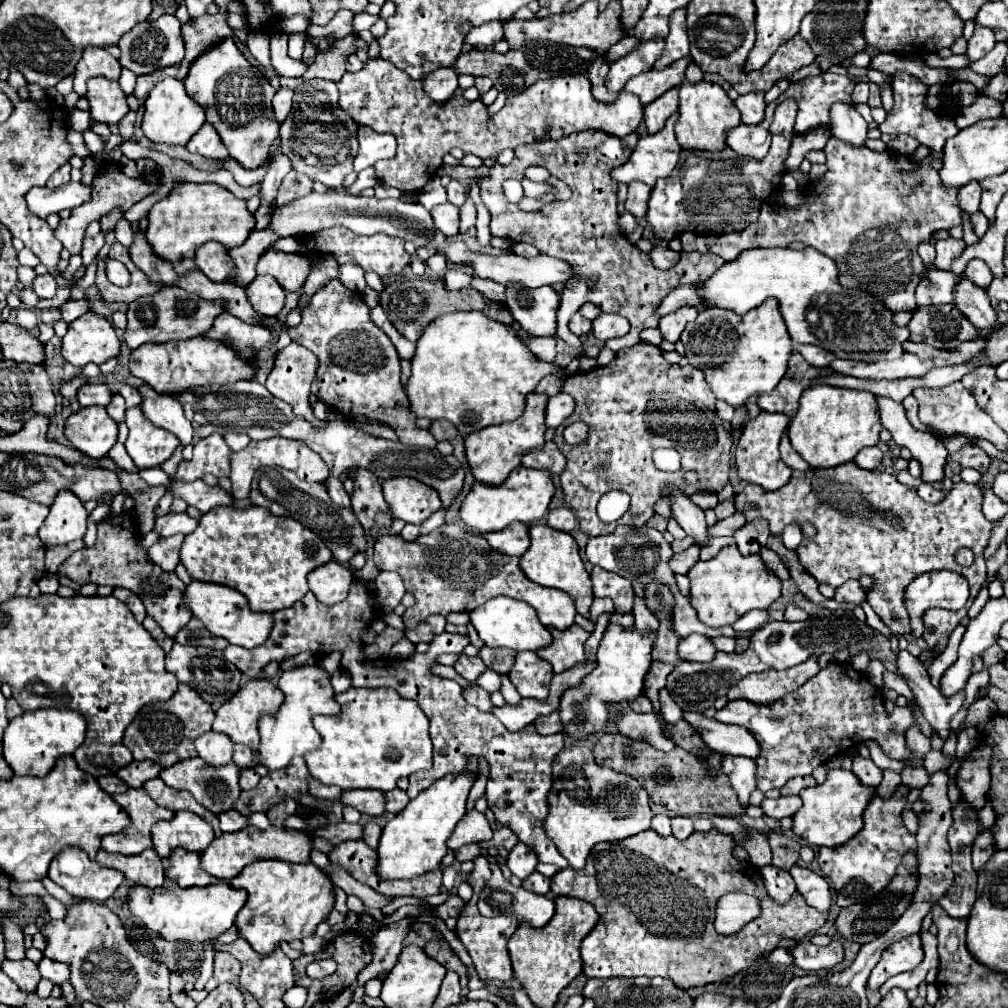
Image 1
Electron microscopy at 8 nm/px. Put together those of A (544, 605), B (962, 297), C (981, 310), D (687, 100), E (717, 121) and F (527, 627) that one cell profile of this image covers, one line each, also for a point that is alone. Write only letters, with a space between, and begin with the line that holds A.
A
B C
D E
F

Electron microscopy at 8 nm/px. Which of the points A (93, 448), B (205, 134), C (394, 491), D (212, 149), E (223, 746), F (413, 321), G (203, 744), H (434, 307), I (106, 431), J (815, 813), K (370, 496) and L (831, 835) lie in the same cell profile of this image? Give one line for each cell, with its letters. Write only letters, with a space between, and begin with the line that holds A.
A I
B D
C
E G
F H
J L
K

